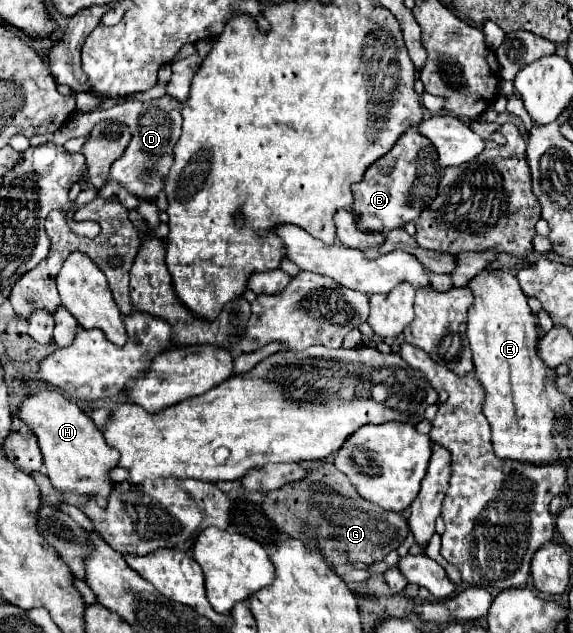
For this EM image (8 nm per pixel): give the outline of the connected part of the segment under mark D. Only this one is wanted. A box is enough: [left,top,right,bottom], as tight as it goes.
[107,95,181,199]

